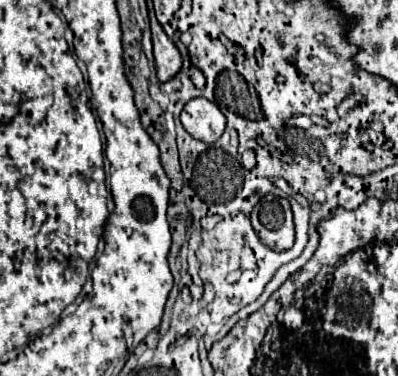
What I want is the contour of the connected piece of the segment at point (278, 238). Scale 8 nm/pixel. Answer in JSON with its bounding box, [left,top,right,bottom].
[251,195,295,251]

